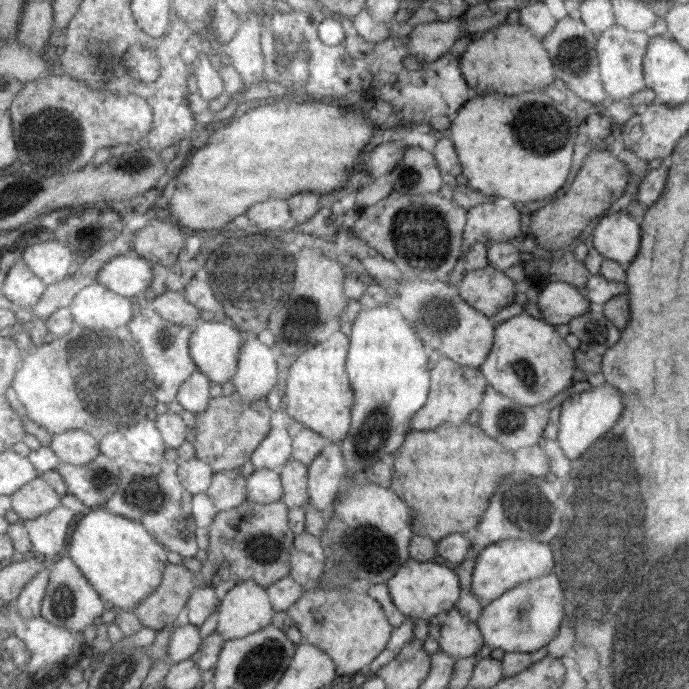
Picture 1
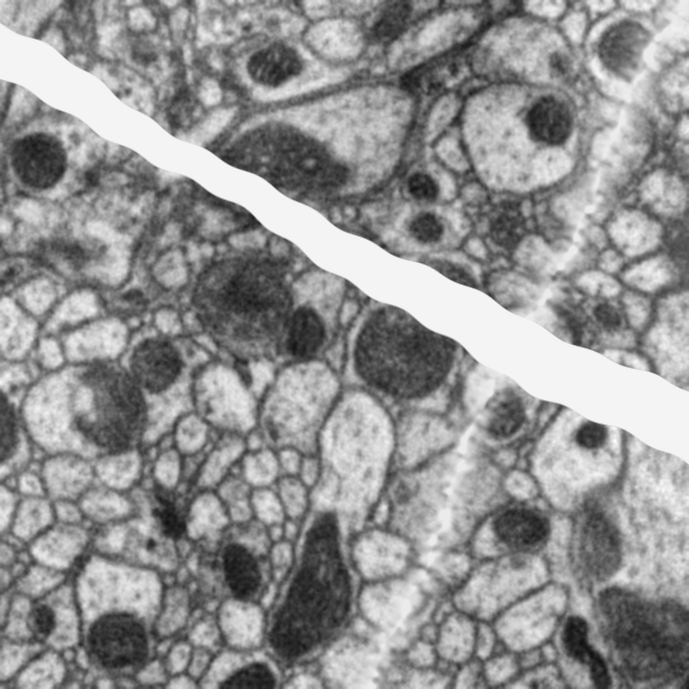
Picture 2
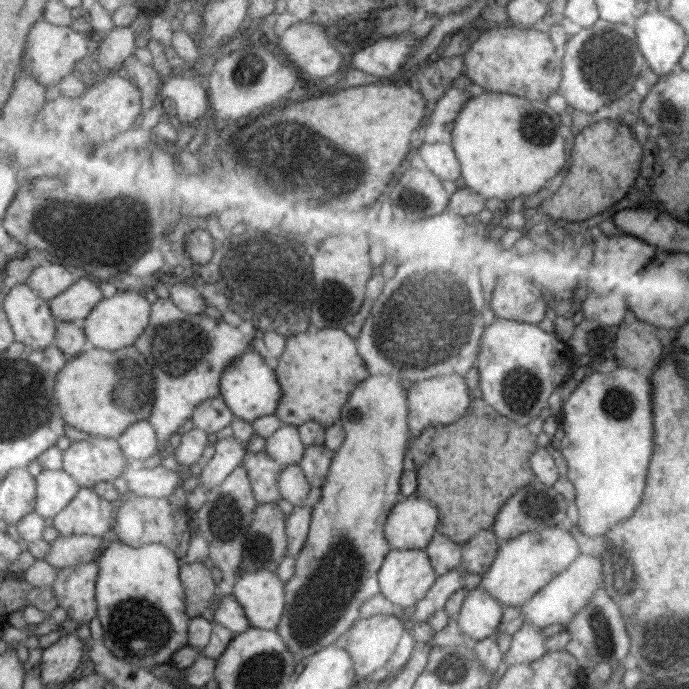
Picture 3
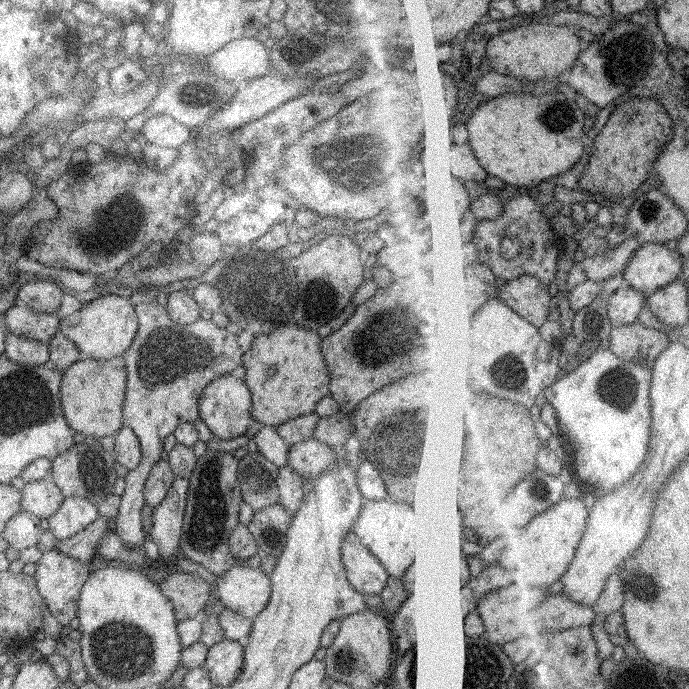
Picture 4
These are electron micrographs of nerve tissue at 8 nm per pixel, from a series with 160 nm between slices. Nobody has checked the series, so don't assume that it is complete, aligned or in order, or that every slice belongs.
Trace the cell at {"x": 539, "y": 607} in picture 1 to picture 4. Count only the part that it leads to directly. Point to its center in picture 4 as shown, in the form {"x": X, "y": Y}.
{"x": 685, "y": 415}

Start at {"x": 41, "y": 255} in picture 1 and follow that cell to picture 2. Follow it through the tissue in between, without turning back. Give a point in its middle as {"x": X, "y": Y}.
{"x": 38, "y": 295}

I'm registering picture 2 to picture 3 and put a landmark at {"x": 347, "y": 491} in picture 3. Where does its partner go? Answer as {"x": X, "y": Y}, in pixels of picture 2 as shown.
{"x": 325, "y": 517}

